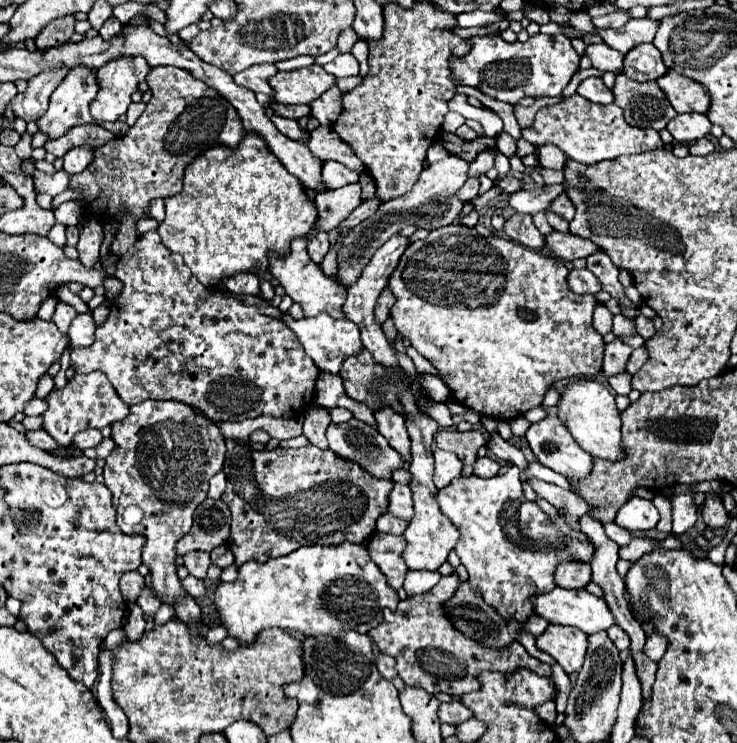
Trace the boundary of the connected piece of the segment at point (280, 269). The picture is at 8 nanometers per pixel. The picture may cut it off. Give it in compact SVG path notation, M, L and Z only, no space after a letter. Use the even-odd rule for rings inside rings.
M311 232L303 234L303 236L297 236L293 242L291 242L291 252L287 256L275 256L271 252L271 260L269 260L269 274L273 274L273 278L279 280L279 284L285 288L285 294L293 298L293 302L301 304L303 306L303 312L305 316L317 316L321 312L327 312L329 316L333 318L345 318L343 314L343 302L347 298L347 290L339 284L335 284L335 280L327 278L323 272L321 272L321 266L311 262L309 254L307 254L307 240L309 240Z

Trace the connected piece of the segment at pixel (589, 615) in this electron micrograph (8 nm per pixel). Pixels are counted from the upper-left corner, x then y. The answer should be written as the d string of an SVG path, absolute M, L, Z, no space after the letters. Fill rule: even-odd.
M557 586L549 594L535 596L533 604L535 612L551 624L575 626L585 634L595 634L615 624L605 598L597 598L587 590L565 590Z

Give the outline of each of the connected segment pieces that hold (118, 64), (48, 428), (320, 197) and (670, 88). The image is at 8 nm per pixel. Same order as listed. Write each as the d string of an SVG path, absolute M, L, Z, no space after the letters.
M123 56L103 64L97 70L101 90L91 102L91 116L95 120L119 120L131 104L131 94L137 90L137 84L145 80L149 70L151 66L143 56Z
M91 372L91 374L79 374L73 380L67 382L65 388L61 390L53 390L47 396L49 408L43 414L43 428L45 432L49 432L59 446L69 446L73 436L81 430L87 428L105 428L111 426L117 420L123 420L129 414L129 406L119 400L115 388L111 388L107 376L103 376L103 372Z
M347 184L343 188L323 192L315 196L315 206L319 210L319 220L311 232L329 232L337 228L357 206L361 204L361 184Z
M669 70L657 82L663 88L663 92L667 94L671 106L679 114L685 114L685 112L707 114L711 98L707 96L707 90L699 82L685 78L683 74L677 74L675 70Z

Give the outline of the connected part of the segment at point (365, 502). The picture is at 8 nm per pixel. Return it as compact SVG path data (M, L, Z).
M225 440L227 456L223 472L227 476L227 490L223 492L223 502L233 506L231 536L227 546L235 554L235 566L249 560L267 562L269 558L279 558L291 554L295 548L307 544L363 544L375 532L375 522L379 514L387 512L387 496L393 488L391 480L375 478L363 472L359 464L351 460L337 458L331 450L321 450L317 446L305 448L275 448L275 450L253 450L249 440Z

